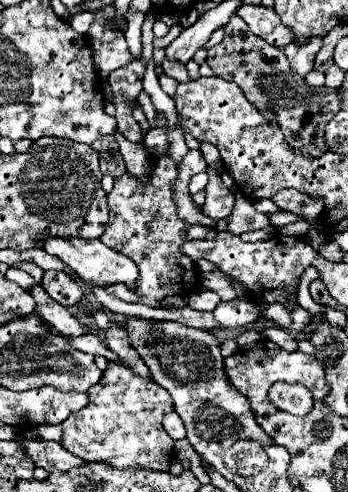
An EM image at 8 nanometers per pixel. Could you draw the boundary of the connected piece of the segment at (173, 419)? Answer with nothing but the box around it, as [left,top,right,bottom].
[162,411,186,441]

